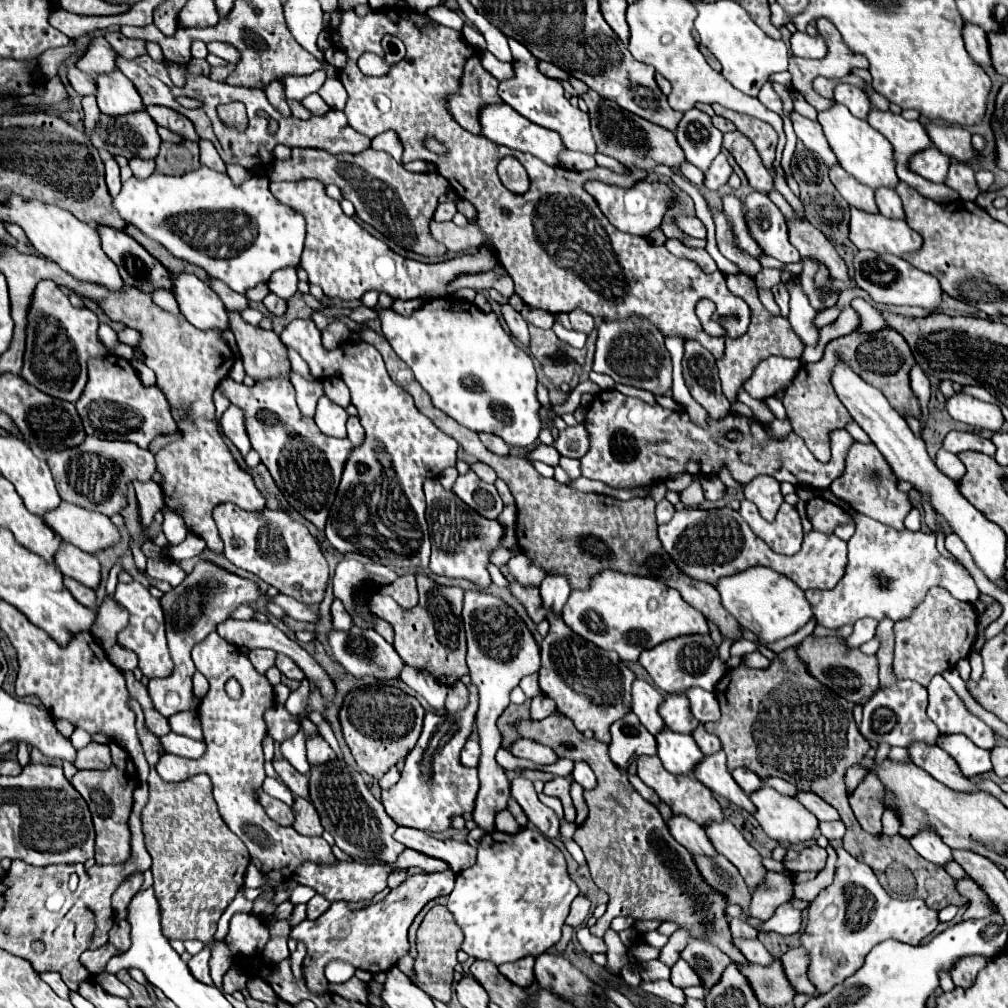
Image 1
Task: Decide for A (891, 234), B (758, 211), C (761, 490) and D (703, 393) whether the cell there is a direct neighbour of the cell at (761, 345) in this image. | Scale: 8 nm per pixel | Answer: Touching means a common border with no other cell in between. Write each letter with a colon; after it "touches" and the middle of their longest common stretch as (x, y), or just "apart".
A: apart
B: apart
C: apart
D: touches (717, 371)

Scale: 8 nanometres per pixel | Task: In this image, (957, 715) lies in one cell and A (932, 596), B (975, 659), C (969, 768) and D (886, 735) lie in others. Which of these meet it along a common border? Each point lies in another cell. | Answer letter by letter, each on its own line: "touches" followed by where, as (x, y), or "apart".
A: touches (933, 677)
B: apart
C: touches (969, 739)
D: touches (926, 712)

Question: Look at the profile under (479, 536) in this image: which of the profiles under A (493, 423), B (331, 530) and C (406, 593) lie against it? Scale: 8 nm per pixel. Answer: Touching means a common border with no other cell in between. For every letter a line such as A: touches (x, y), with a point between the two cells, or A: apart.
A: apart
B: touches (426, 518)
C: apart

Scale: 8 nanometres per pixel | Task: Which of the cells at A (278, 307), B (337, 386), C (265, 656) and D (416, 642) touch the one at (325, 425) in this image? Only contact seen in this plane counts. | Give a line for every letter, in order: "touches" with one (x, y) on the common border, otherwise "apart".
A: apart
B: touches (334, 401)
C: apart
D: apart

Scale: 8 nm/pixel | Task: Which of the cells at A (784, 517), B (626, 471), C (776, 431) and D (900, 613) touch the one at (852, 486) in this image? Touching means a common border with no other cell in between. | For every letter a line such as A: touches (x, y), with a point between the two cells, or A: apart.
A: apart
B: touches (844, 464)
C: apart
D: touches (868, 515)

